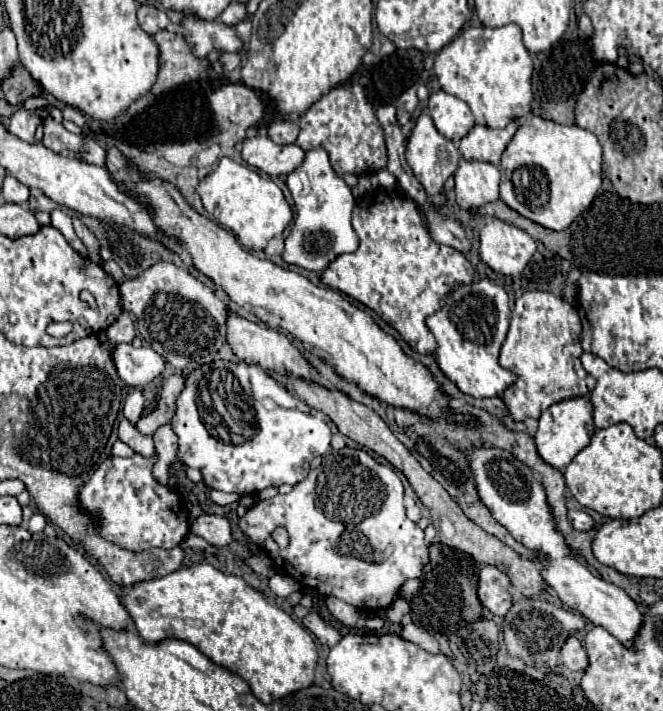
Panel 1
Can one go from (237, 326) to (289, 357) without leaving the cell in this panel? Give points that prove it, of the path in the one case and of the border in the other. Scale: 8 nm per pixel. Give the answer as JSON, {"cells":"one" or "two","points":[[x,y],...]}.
{"cells":"one","points":[[242,336],[264,348]]}

